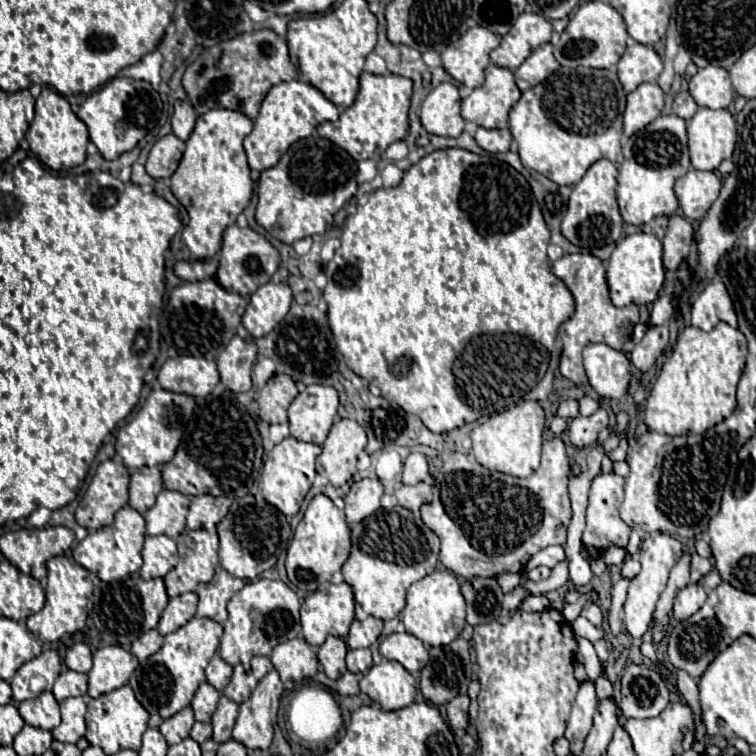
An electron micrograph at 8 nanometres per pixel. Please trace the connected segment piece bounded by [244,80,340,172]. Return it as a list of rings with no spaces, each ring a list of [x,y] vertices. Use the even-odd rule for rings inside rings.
[[[290,80],[290,82],[280,82],[270,88],[266,94],[260,114],[254,122],[254,130],[246,136],[244,140],[244,150],[248,156],[248,164],[252,170],[268,170],[270,166],[278,164],[278,158],[300,138],[308,138],[314,128],[326,120],[334,122],[338,120],[340,112],[338,108],[314,86],[304,84],[300,80]]]

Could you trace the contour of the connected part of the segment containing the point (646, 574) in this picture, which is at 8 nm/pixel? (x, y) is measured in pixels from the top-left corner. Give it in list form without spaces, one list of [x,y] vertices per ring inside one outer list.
[[[654,532],[648,538],[642,540],[642,546],[640,546],[642,570],[640,570],[638,576],[634,576],[634,580],[632,580],[630,588],[628,588],[628,598],[624,602],[624,624],[626,624],[626,630],[630,632],[632,638],[642,638],[648,632],[648,628],[652,624],[656,602],[658,602],[660,594],[666,588],[670,568],[678,560],[678,554],[682,554],[682,542],[672,534]]]

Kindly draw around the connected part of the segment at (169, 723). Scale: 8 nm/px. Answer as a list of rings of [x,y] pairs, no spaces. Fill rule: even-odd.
[[[188,706],[188,708],[180,710],[178,714],[170,716],[168,720],[164,720],[162,726],[160,726],[160,732],[162,732],[162,736],[166,738],[168,744],[178,744],[178,742],[182,742],[184,738],[188,738],[188,734],[190,734],[194,722],[196,722],[196,720],[194,720],[194,712],[192,712],[192,708]]]

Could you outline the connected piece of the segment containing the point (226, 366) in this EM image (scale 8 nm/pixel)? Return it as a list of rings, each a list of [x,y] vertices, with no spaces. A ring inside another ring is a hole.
[[[234,336],[216,360],[220,382],[232,392],[248,392],[252,386],[250,372],[256,362],[256,354],[258,348],[252,338]]]

